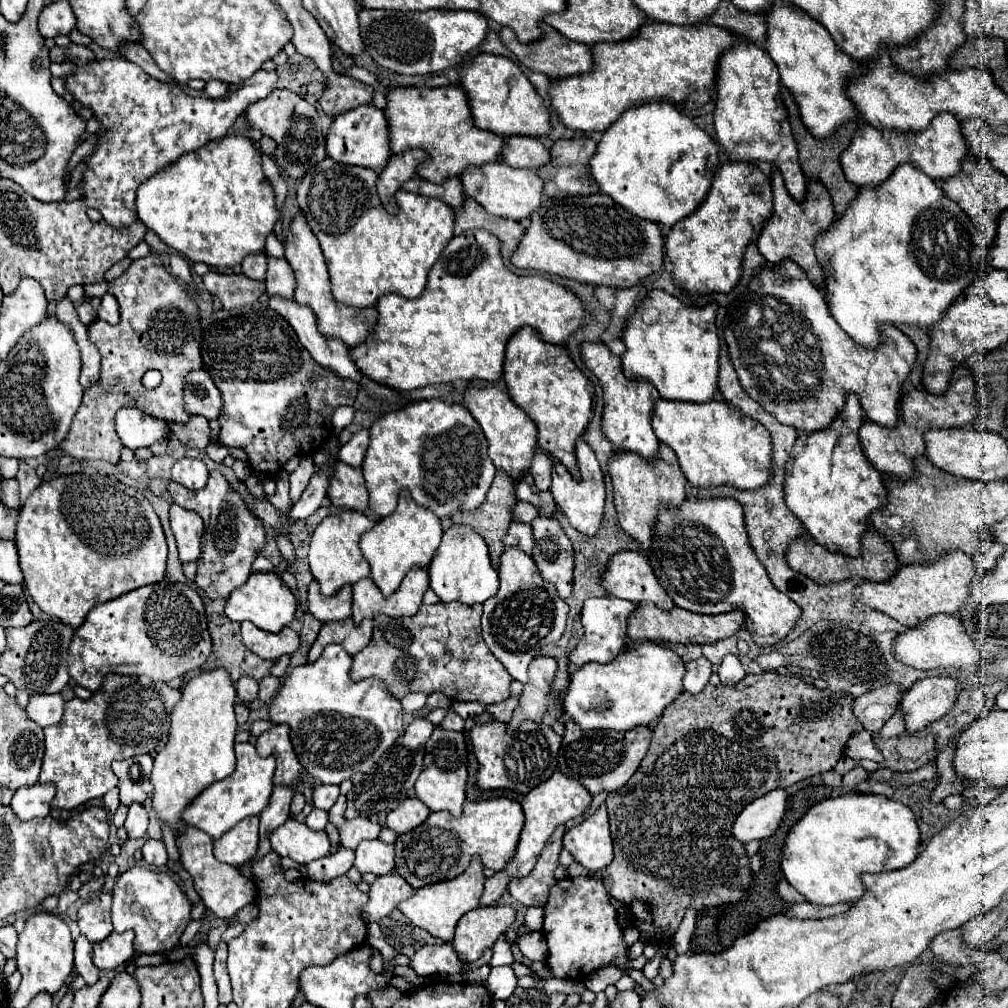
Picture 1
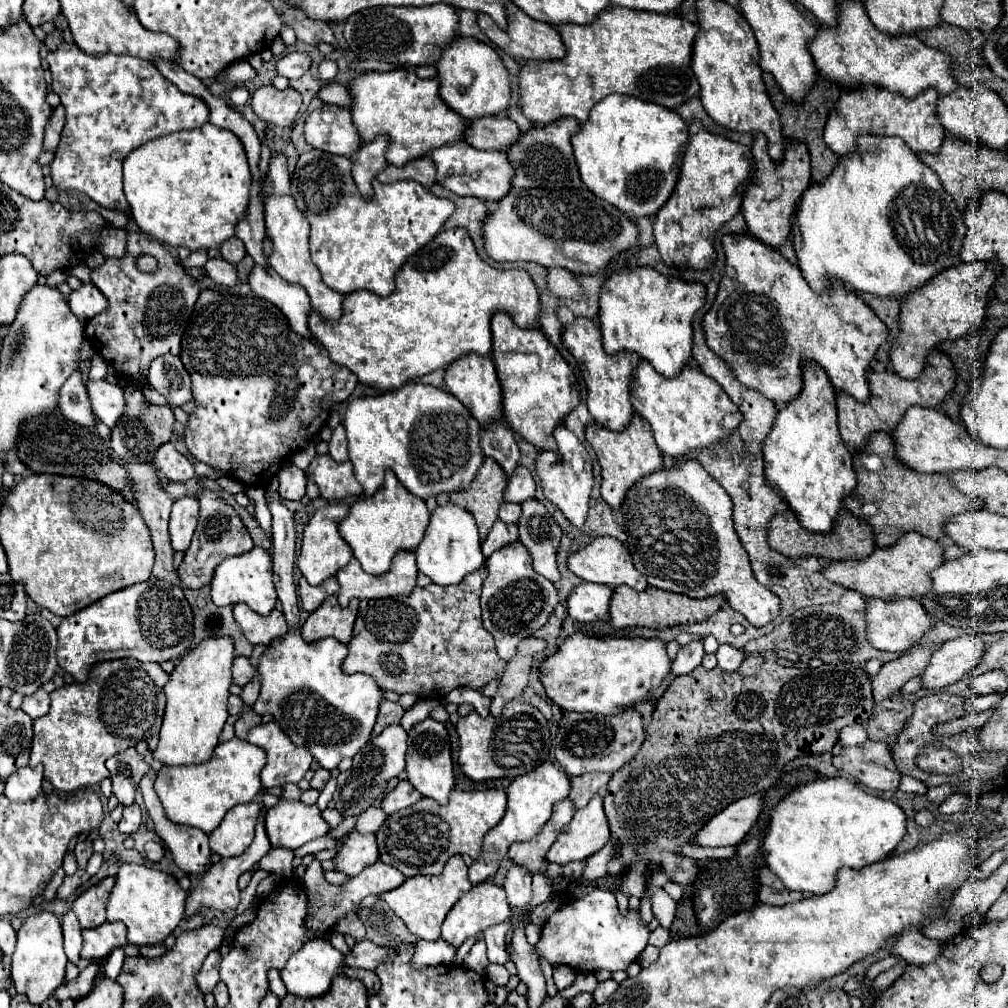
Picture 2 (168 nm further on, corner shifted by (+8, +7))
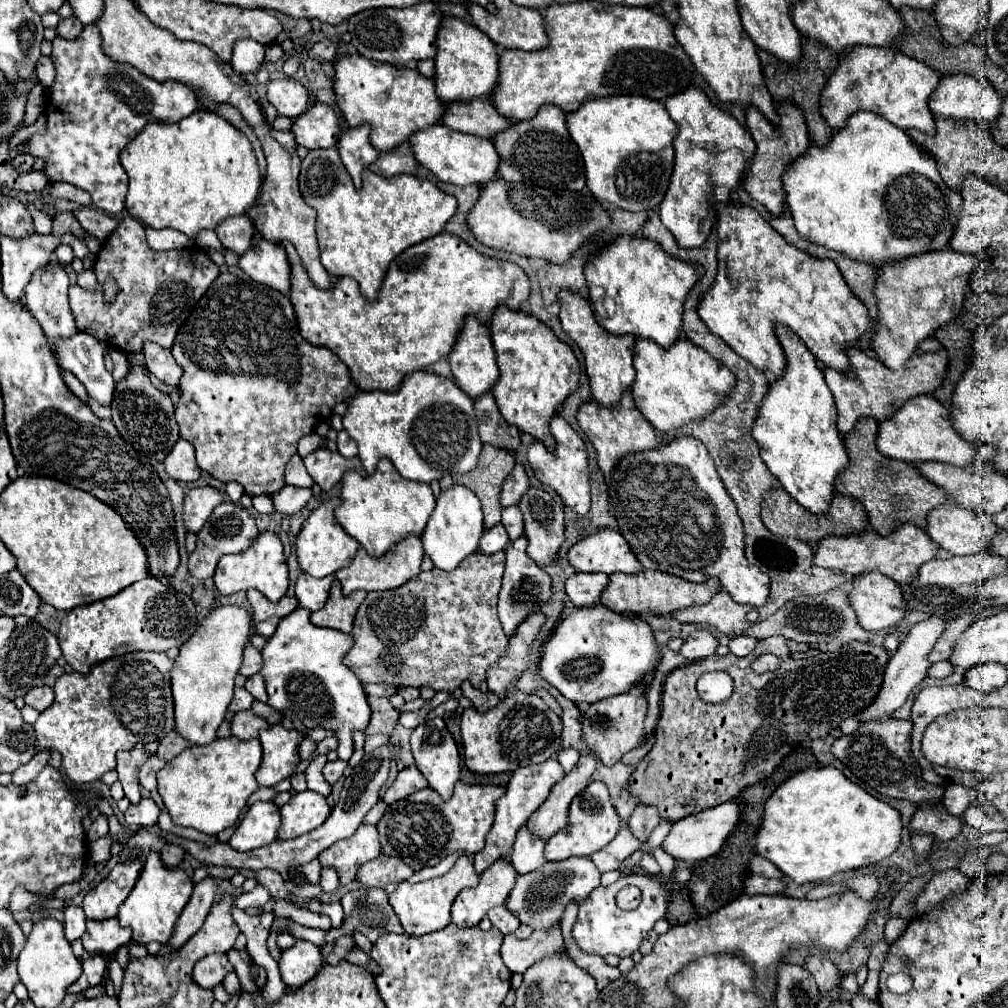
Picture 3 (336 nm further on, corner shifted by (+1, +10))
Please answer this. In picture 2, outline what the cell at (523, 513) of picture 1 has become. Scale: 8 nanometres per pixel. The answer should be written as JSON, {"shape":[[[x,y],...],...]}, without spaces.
{"shape":[[[505,502],[499,510],[499,518],[503,522],[517,522],[521,516],[521,504],[515,504],[515,502]]]}

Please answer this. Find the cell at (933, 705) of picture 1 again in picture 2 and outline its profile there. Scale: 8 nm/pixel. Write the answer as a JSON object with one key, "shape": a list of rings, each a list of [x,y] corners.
{"shape":[[[967,634],[945,642],[933,652],[925,672],[921,674],[921,688],[935,692],[959,682],[983,656],[983,638]]]}

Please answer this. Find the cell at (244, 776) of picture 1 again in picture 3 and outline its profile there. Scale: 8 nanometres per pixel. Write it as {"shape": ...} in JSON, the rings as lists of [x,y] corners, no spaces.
{"shape":[[[238,737],[214,739],[204,747],[184,749],[178,757],[166,763],[158,773],[158,793],[168,809],[174,825],[192,827],[206,835],[216,835],[238,821],[248,797],[258,789],[254,779],[262,761],[258,739],[240,741]]]}

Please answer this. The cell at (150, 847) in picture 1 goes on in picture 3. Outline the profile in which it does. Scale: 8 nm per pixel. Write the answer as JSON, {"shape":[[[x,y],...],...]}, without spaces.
{"shape":[[[166,843],[162,849],[160,849],[160,857],[162,857],[162,863],[166,867],[178,867],[184,859],[184,849],[178,847],[178,845],[170,845]]]}

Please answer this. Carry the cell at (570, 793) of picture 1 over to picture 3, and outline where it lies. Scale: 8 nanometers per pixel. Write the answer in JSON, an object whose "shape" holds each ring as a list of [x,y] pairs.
{"shape":[[[550,757],[548,761],[540,763],[540,765],[528,765],[528,767],[520,767],[514,771],[512,779],[506,785],[506,793],[496,801],[496,815],[494,815],[494,825],[490,829],[490,833],[486,835],[486,847],[474,855],[474,869],[478,873],[484,873],[496,859],[506,857],[512,851],[514,845],[514,837],[516,831],[530,819],[530,815],[546,801],[548,791],[552,789],[554,783],[558,783],[564,777],[564,769],[562,765]]]}

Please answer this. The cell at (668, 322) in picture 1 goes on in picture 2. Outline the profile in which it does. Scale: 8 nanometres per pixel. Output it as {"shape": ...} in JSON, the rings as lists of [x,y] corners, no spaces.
{"shape":[[[653,268],[615,272],[603,284],[599,296],[599,322],[601,322],[603,348],[607,354],[619,354],[623,350],[635,352],[643,360],[647,360],[661,376],[675,378],[677,374],[681,374],[685,366],[689,366],[693,358],[693,316],[699,308],[703,308],[703,304],[705,304],[705,286],[701,288],[701,284],[671,280]]]}

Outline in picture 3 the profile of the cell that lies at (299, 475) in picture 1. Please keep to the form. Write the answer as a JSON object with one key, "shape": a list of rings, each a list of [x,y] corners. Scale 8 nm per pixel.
{"shape":[[[286,485],[282,491],[272,495],[272,505],[276,513],[294,515],[308,503],[310,497],[312,497],[312,489],[300,489],[300,487]]]}

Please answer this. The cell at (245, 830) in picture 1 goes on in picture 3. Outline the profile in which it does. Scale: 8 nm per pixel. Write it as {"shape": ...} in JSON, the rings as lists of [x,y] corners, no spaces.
{"shape":[[[256,801],[228,841],[236,851],[252,851],[278,839],[280,807],[272,801]]]}

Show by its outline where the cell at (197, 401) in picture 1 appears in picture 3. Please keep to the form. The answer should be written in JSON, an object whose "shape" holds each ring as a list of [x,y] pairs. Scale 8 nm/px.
{"shape":[[[144,343],[142,347],[142,355],[146,361],[146,367],[152,375],[156,375],[162,383],[178,387],[182,369],[178,367],[178,363],[174,361],[170,349],[164,349],[156,343]]]}

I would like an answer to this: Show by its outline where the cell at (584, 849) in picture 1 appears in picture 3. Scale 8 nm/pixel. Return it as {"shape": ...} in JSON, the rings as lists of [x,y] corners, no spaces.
{"shape":[[[590,781],[586,791],[582,791],[576,799],[572,799],[570,809],[568,809],[566,827],[560,829],[556,835],[552,835],[552,839],[546,841],[544,857],[548,861],[560,861],[560,859],[568,859],[574,855],[592,855],[616,837],[618,827],[620,827],[620,817],[618,817],[614,805],[610,803],[606,785],[602,781]]]}

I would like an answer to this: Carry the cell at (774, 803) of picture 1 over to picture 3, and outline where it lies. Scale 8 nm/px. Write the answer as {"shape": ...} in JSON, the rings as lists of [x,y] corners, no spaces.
{"shape":[[[732,801],[716,805],[712,809],[704,809],[696,815],[686,815],[684,819],[680,819],[672,825],[668,837],[662,843],[662,849],[668,855],[672,855],[676,861],[680,861],[680,859],[684,859],[684,861],[708,859],[720,851],[726,837],[732,833],[732,827],[738,825],[738,817],[740,817],[740,807]]]}

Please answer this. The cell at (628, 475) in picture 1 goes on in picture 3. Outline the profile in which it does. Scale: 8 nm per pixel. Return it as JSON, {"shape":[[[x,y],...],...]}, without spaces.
{"shape":[[[626,389],[626,393],[620,397],[620,401],[614,407],[604,407],[594,399],[590,399],[588,403],[582,403],[578,413],[576,413],[576,421],[578,421],[578,427],[592,441],[592,445],[596,449],[598,465],[600,465],[604,475],[612,473],[614,465],[618,463],[618,457],[624,457],[626,453],[632,453],[632,451],[654,449],[654,447],[660,445],[656,435],[654,435],[654,427],[636,409],[636,405],[632,401],[632,395],[630,395],[630,389]]]}

